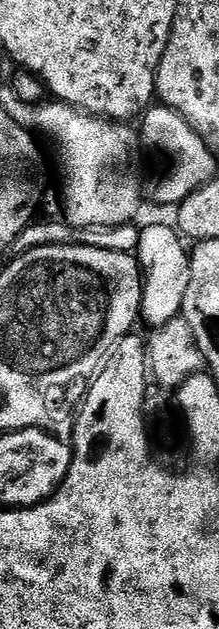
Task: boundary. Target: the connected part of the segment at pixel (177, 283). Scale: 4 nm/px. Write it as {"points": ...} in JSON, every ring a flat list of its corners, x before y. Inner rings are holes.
{"points":[[173,225,170,226,150,226,142,230,142,235,138,241,136,257,142,267,142,313,143,319,147,318,151,322,151,327,157,328,170,322,182,314,184,304,184,292,188,292,188,280,190,279,190,254,182,247,184,238]]}

